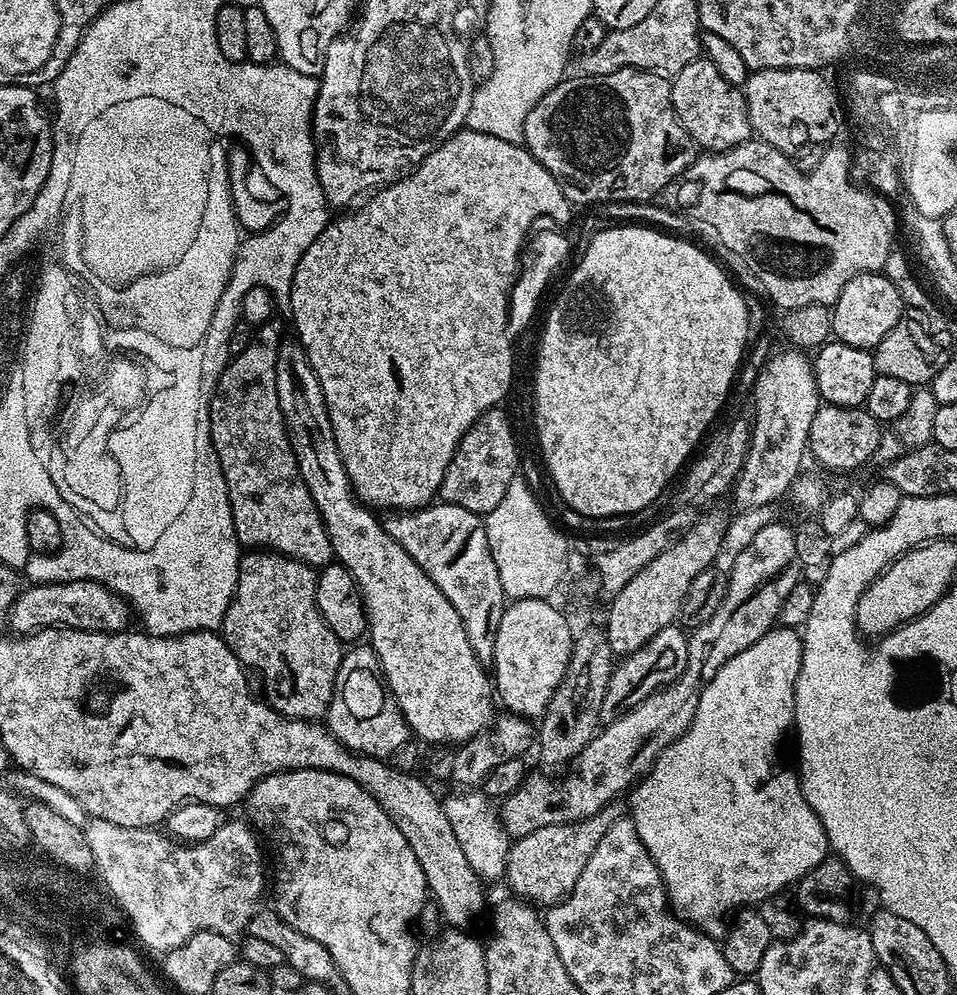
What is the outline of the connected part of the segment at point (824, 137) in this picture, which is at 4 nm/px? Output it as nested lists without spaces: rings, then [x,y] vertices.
[[[761,68],[749,75],[742,91],[753,133],[779,152],[790,154],[806,142],[827,145],[835,141],[840,123],[846,120],[841,93],[832,89],[824,74],[811,68]]]

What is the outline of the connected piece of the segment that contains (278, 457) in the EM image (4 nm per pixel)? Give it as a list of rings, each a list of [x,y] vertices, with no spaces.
[[[272,322],[259,325],[250,346],[246,346],[242,354],[231,357],[212,394],[212,405],[206,422],[210,426],[212,445],[218,454],[222,474],[226,478],[234,530],[241,545],[248,550],[281,552],[304,564],[323,566],[333,559],[332,547],[314,506],[314,498],[310,498],[310,490],[306,490],[306,482],[302,482],[300,467],[288,441],[288,429],[284,427],[284,415],[278,402],[274,378],[276,355],[282,343],[282,335],[274,325]]]

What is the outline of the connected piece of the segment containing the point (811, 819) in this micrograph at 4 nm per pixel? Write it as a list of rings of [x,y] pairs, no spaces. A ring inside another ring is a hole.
[[[776,626],[771,632],[758,638],[758,642],[754,642],[754,646],[746,649],[744,654],[734,654],[734,658],[730,658],[726,662],[726,666],[722,666],[722,670],[718,670],[718,674],[714,674],[711,685],[701,692],[700,705],[696,711],[696,717],[692,720],[691,728],[680,737],[677,743],[669,744],[667,748],[663,749],[662,758],[657,759],[656,763],[652,765],[652,771],[635,785],[634,791],[631,793],[631,795],[633,794],[632,804],[630,800],[631,822],[636,828],[638,838],[644,843],[646,850],[652,855],[662,874],[664,887],[668,889],[671,907],[681,920],[700,929],[705,936],[723,937],[726,931],[726,917],[729,914],[735,913],[741,908],[759,906],[773,896],[781,895],[787,884],[789,886],[795,885],[807,872],[814,870],[814,866],[829,859],[828,835],[824,832],[818,814],[812,809],[810,802],[806,802],[799,779],[793,773],[791,776],[790,773],[783,772],[778,768],[772,776],[772,782],[768,784],[768,768],[772,768],[776,764],[776,747],[780,744],[780,735],[787,728],[789,731],[794,724],[796,679],[802,666],[803,653],[804,642],[801,633],[795,628]]]

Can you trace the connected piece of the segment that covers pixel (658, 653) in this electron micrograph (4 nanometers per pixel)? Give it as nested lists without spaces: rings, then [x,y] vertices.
[[[669,626],[658,630],[658,634],[650,638],[650,642],[623,657],[613,667],[612,677],[606,686],[606,698],[602,698],[602,713],[623,714],[637,708],[650,694],[667,684],[673,684],[684,673],[687,657],[688,636],[683,627]]]

